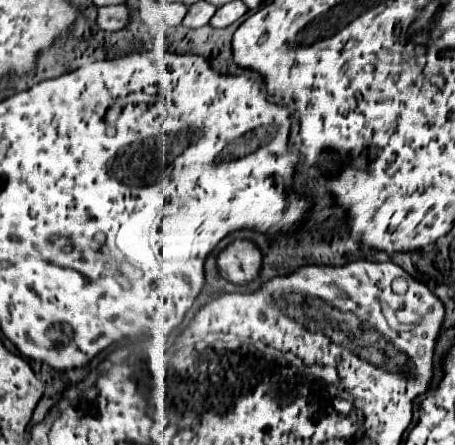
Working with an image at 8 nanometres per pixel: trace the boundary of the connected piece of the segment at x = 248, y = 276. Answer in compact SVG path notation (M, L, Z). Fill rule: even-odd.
M233 240L217 256L221 276L235 284L253 280L261 270L261 252L251 240Z

